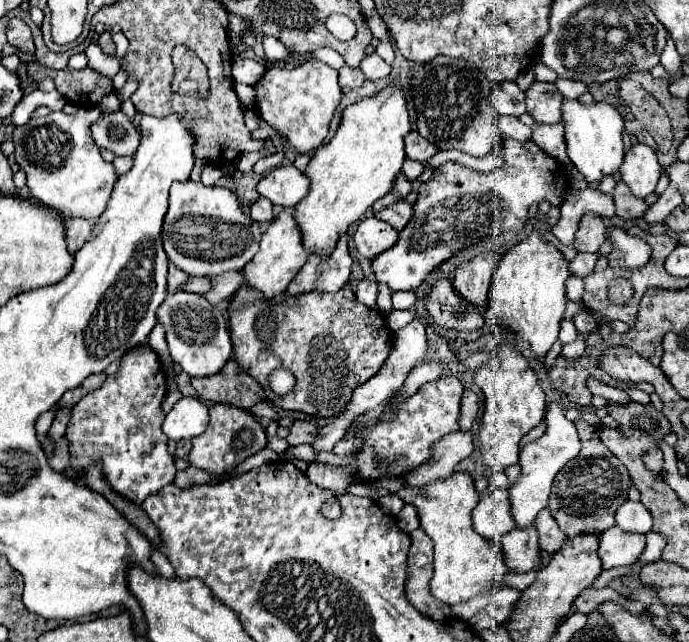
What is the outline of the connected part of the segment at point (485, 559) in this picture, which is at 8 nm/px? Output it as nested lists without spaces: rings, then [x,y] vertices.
[[[457,471],[447,479],[433,481],[425,487],[409,487],[403,485],[397,495],[417,509],[421,529],[433,541],[433,577],[431,577],[431,593],[447,603],[457,605],[469,601],[481,591],[491,589],[497,579],[503,579],[509,569],[501,559],[501,553],[491,541],[479,537],[471,523],[471,511],[479,501],[479,493],[475,491],[473,477],[465,471]]]

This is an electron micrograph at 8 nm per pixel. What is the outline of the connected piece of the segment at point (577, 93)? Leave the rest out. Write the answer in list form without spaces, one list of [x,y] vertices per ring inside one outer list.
[[[557,79],[555,85],[557,85],[557,89],[559,89],[559,93],[561,93],[563,97],[571,97],[571,99],[577,99],[577,97],[581,97],[581,95],[587,91],[587,85],[581,83],[581,81]]]

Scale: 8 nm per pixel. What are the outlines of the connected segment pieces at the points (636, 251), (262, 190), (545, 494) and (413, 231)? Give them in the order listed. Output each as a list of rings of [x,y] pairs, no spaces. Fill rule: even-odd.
[[[623,227],[607,229],[607,237],[611,241],[611,253],[607,255],[609,267],[643,267],[651,259],[651,247],[639,239],[629,235]]]
[[[283,165],[265,175],[257,183],[257,191],[273,205],[295,207],[307,195],[309,181],[295,165]]]
[[[549,403],[547,405],[547,413],[545,413],[545,423],[547,423],[547,431],[527,443],[521,453],[519,453],[519,467],[521,467],[521,473],[517,477],[517,483],[513,483],[509,487],[509,505],[511,505],[511,515],[513,515],[513,521],[519,529],[523,527],[531,527],[537,513],[541,509],[547,507],[547,501],[549,501],[549,493],[551,493],[551,485],[553,485],[553,479],[555,475],[559,473],[559,469],[569,461],[569,459],[575,459],[579,455],[579,437],[577,437],[577,429],[575,429],[575,423],[569,421],[563,413],[563,407],[559,403]]]
[[[501,139],[497,155],[503,157],[503,167],[491,173],[477,173],[471,171],[459,163],[447,161],[441,165],[435,175],[421,183],[417,189],[417,201],[413,205],[413,217],[405,225],[405,229],[399,233],[399,241],[395,249],[389,249],[383,253],[383,257],[375,257],[371,261],[371,269],[375,273],[375,279],[379,283],[387,283],[393,291],[415,291],[441,263],[455,257],[459,251],[479,243],[481,239],[503,233],[503,231],[519,231],[529,223],[529,207],[533,203],[549,201],[551,207],[561,207],[563,197],[567,193],[567,173],[565,167],[549,157],[543,149],[539,149],[533,141],[517,141],[517,139]]]

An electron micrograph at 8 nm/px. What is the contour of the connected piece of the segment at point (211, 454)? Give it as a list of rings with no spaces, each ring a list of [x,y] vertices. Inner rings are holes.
[[[217,403],[209,409],[209,417],[211,419],[209,419],[207,431],[193,439],[193,447],[191,447],[191,453],[187,457],[191,467],[203,469],[209,475],[217,477],[217,475],[229,473],[233,467],[237,467],[247,457],[251,457],[253,453],[257,453],[265,447],[267,435],[263,431],[263,427],[259,425],[259,421],[249,411],[243,411],[235,405]]]

